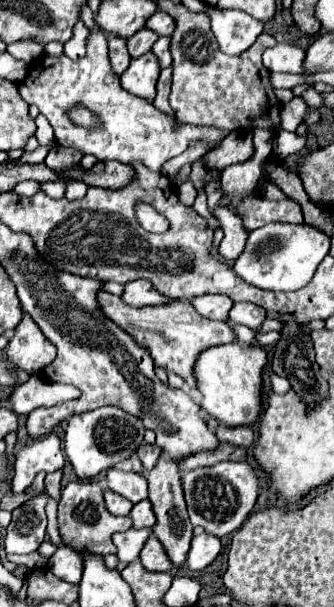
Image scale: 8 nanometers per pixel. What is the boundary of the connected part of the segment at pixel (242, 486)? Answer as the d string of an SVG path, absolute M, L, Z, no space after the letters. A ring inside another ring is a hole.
M247 461L217 463L211 467L197 467L183 475L183 489L187 499L187 511L193 525L201 525L215 537L237 531L257 505L259 477Z

